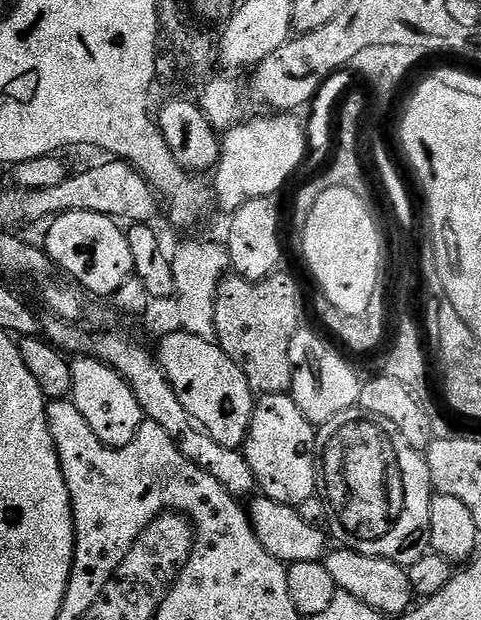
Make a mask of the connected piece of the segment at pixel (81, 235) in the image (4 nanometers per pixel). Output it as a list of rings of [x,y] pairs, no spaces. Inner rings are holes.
[[[63,212],[53,217],[49,224],[44,251],[51,265],[58,267],[59,264],[70,275],[67,277],[91,297],[113,297],[114,292],[134,275],[132,249],[128,247],[123,225],[114,217],[91,212]]]

